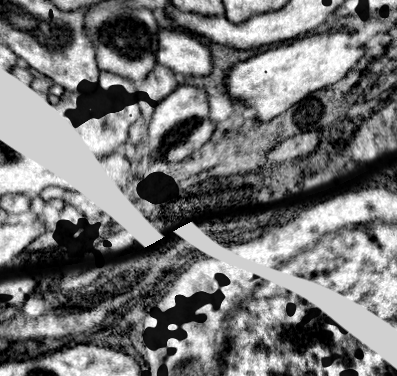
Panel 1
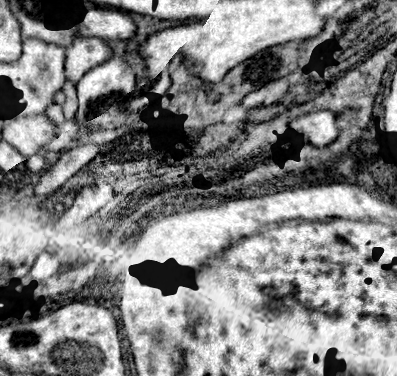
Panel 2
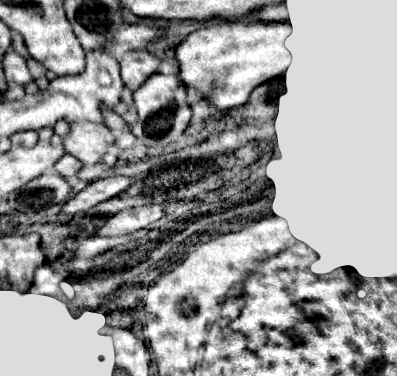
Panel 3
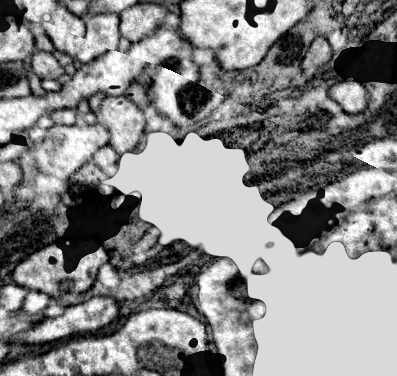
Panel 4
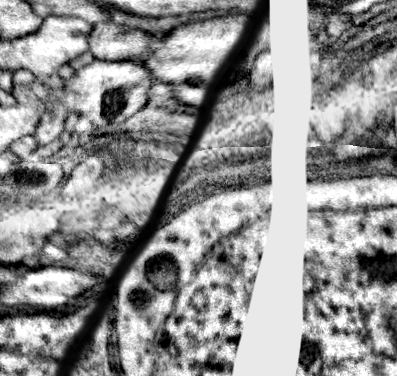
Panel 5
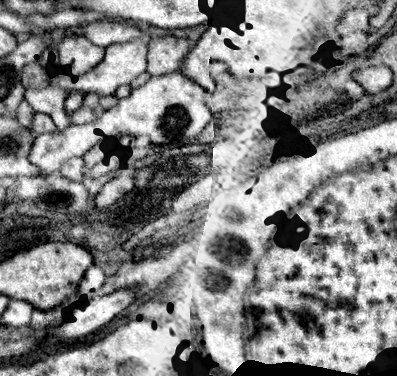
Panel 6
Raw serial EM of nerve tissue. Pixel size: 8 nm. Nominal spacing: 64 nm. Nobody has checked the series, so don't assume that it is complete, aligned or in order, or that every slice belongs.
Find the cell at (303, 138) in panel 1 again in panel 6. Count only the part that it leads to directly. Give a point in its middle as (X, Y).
(355, 20)

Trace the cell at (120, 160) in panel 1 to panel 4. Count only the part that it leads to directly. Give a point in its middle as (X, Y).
(124, 121)

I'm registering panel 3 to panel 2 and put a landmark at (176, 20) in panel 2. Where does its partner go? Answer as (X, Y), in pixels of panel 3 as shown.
(215, 17)

